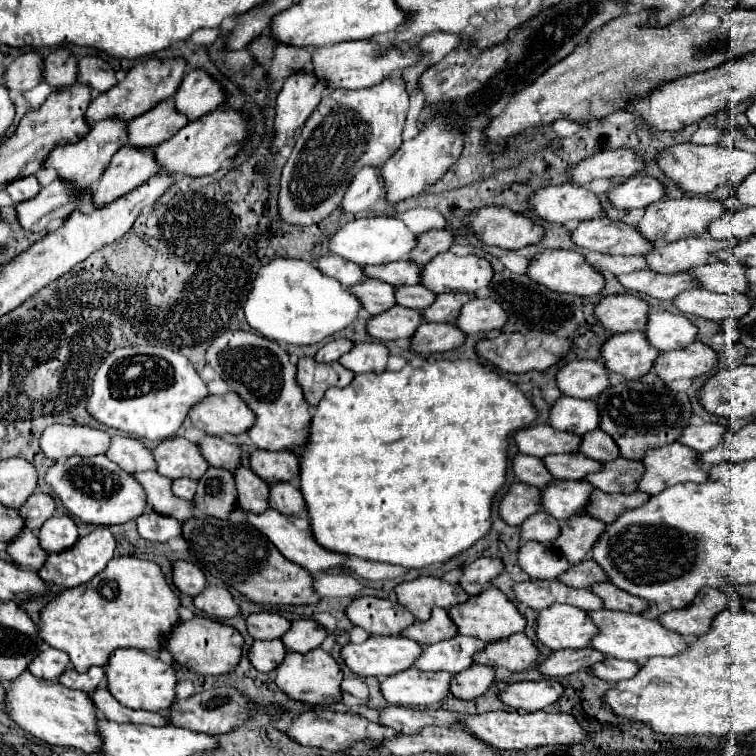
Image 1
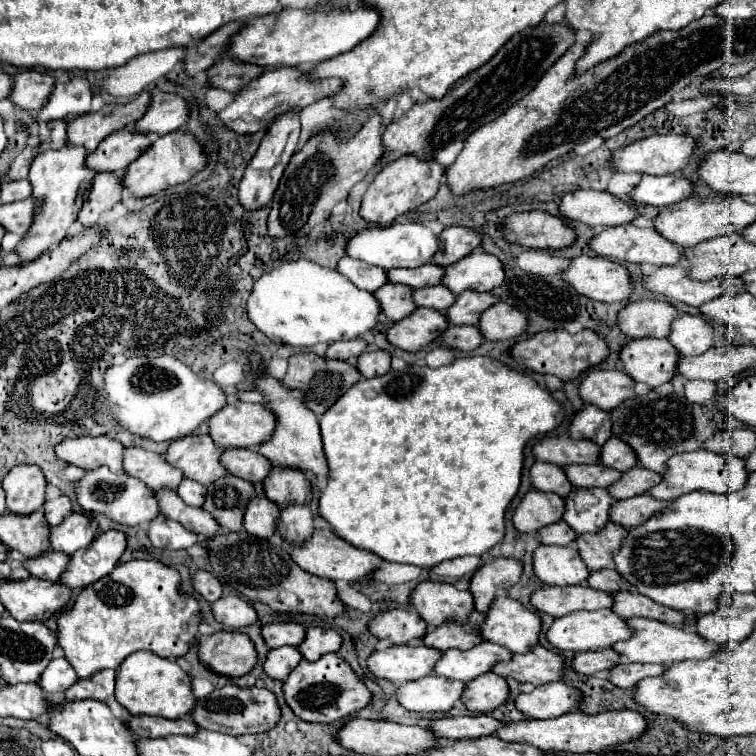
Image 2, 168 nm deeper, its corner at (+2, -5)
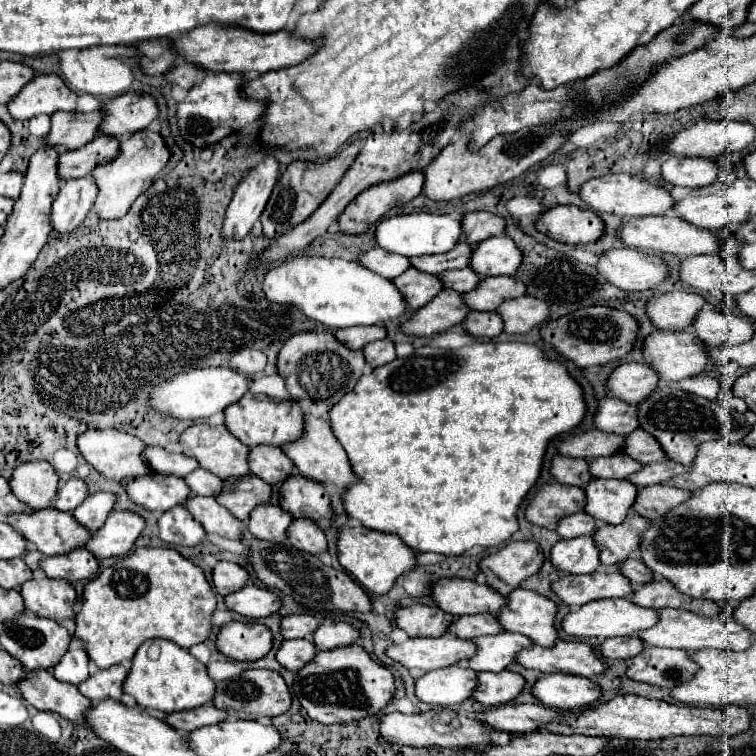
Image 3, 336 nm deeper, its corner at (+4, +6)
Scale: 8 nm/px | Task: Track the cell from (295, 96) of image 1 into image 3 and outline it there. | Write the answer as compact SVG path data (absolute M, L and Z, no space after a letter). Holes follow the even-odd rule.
M271 153L265 155L263 163L247 173L247 177L237 185L235 195L227 207L225 221L221 227L221 239L241 241L247 237L261 217L273 185L279 177L279 165Z

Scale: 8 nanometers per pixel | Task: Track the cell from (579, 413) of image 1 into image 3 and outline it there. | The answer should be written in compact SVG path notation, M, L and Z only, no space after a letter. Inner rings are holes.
M605 397L597 405L595 427L605 433L629 435L637 429L637 405L629 405L617 397Z

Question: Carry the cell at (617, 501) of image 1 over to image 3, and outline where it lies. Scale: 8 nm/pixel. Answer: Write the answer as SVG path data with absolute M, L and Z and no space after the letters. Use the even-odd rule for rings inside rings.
M673 485L643 487L643 489L639 489L633 511L643 515L643 517L649 517L653 521L653 519L663 517L665 513L669 513L673 507L685 503L691 495L693 493L689 493L685 489L677 489Z

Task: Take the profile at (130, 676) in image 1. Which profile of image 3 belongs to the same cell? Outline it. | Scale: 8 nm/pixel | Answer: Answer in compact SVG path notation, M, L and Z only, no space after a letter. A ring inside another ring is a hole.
M151 639L151 641L145 641L139 647L137 655L133 657L133 665L125 679L123 691L127 695L133 695L139 707L143 709L173 713L173 711L195 709L205 703L211 703L215 687L217 687L215 681L207 675L205 663L197 661L189 651L181 649L173 641Z

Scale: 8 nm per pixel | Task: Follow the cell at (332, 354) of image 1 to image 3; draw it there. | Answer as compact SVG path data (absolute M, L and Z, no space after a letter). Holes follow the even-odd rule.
M383 325L375 327L349 327L349 329L339 329L335 337L349 349L363 349L367 343L379 341L387 337L387 329Z

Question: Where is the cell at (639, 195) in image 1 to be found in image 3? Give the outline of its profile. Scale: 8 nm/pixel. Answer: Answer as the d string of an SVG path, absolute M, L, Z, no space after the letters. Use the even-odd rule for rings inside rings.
M673 155L663 163L663 179L681 187L705 187L717 179L721 165L715 159L703 157L677 157Z

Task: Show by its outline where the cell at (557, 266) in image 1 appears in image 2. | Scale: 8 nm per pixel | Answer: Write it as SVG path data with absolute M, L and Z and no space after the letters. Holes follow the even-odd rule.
M599 256L571 258L561 278L581 296L599 302L627 302L633 290L629 272L619 262Z

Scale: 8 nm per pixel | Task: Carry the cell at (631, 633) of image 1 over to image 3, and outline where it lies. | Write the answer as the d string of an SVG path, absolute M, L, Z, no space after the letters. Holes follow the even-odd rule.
M661 609L659 617L661 619L659 619L657 625L639 633L639 637L647 645L677 647L677 649L685 649L685 651L691 653L691 651L701 651L701 649L707 649L707 647L727 649L727 651L745 651L753 643L751 631L747 631L743 625L739 625L733 615L725 615L725 617L715 619L715 617L697 615L697 613L691 613L691 611L685 611L685 609Z

